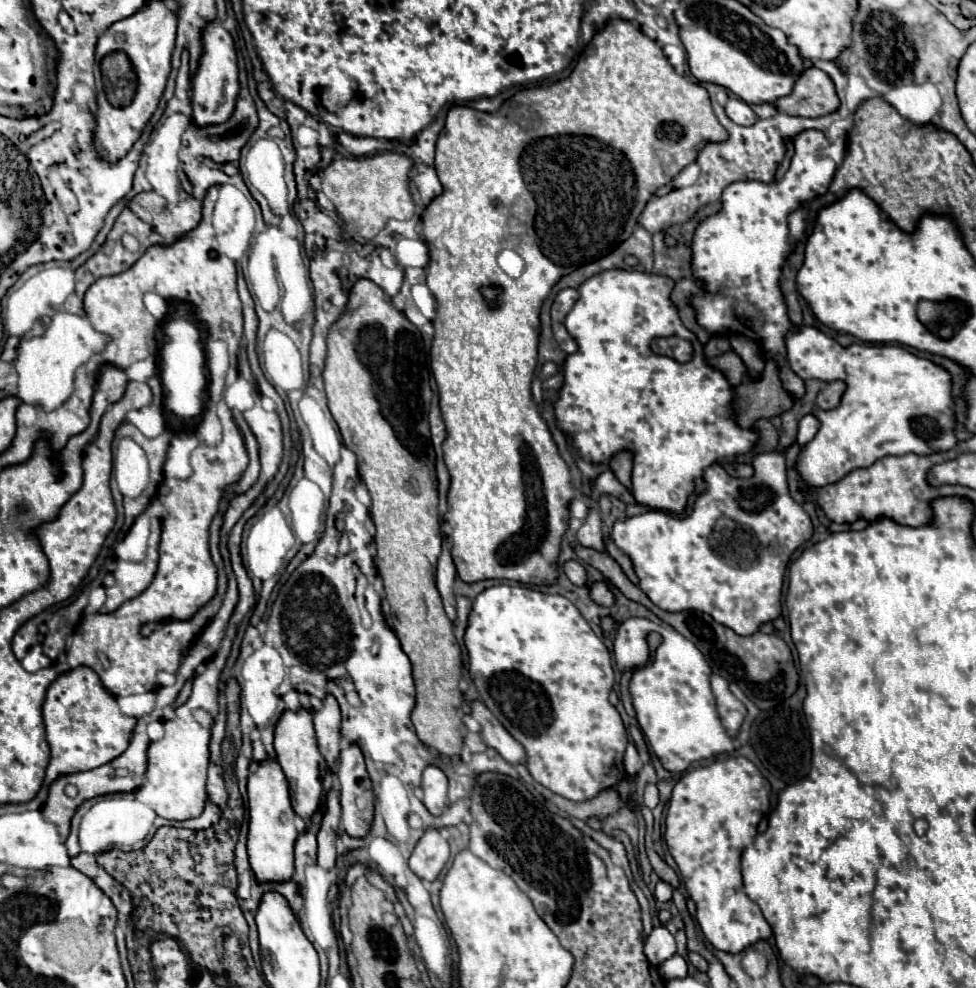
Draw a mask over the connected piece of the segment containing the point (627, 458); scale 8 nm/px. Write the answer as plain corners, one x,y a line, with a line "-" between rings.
618,453
616,457
612,457
610,471
628,491
632,491
632,455
630,453

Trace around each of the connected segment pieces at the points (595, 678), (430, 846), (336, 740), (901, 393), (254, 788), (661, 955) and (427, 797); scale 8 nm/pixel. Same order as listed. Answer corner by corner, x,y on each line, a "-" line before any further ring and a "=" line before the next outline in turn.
496,585
486,591
482,591
474,603
472,611
468,615
468,627
466,627
466,649
468,649
468,667
470,667
470,677
478,689
480,699
484,705
492,711
492,715
506,727
506,731
524,747
526,751
526,767
534,781
540,785
548,787
550,791
570,799
570,801
588,801
594,799
598,793
604,789
610,789
618,781
624,779
624,751
628,745
626,737
626,727
622,723
622,717
618,709
608,701
608,693
612,691
614,685
614,670
611,663
611,656
606,649
606,645
596,637
596,633
590,629
586,619
578,613
578,609
562,595
546,595
528,587
518,587
518,585
=
434,827
426,829
420,841
416,843
412,857
410,857
410,869
424,881
434,881
440,871
444,869
446,861
450,857
450,845
442,837
442,833
=
326,695
322,699
320,709
312,711
314,717
314,729
320,753
326,757
328,765
334,765
338,753
340,753
340,705
334,699
334,695
=
798,325
786,335
786,357
790,369
802,379
846,381
846,391
836,409
814,411
814,415
822,423
820,431
810,443
806,443
800,449
796,461
806,487
836,483
850,471
870,467
874,461
886,455
901,456
906,453
930,455
936,451
948,451
956,447
958,437
956,437
956,415
954,415
954,399
952,399
952,375
946,367
930,359
918,357
900,345
852,343
850,347
842,347
826,333
808,325
=
262,761
248,777
248,809
250,809
250,831
248,831
248,855
252,871
258,881
286,881
294,873
294,841
298,831
294,827
294,809
290,803
288,781
276,761
=
664,925
654,927
644,943
644,953
652,965
660,965
670,959
676,953
676,941
672,933
=
430,765
422,775
422,789
424,789
424,805
432,815
440,815
448,807
448,777
446,773

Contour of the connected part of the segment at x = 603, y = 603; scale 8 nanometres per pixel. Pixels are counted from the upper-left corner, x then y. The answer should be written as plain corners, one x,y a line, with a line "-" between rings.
606,581
590,583
588,591
590,591
590,599
600,607
612,607
616,603
616,597
614,597
614,593

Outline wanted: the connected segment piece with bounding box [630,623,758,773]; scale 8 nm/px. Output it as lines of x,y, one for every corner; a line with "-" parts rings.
654,625
652,629
658,631
664,641
656,649
652,661
634,671
630,679
630,695
642,733
650,741
650,747
654,749
664,769
672,773
684,773
692,763
700,759
712,759
720,753
734,753
736,749
740,749
748,741
750,725
758,715
758,707
750,699
746,699
740,687
738,691
734,689
734,695
746,705
748,715
744,719
740,735
736,739
730,739
716,713
714,695
708,681
710,665
704,655
698,651
698,647
694,647
694,643
690,643
684,635
678,635
678,631
674,631
670,625

